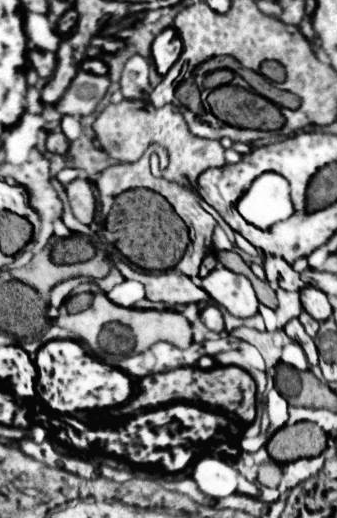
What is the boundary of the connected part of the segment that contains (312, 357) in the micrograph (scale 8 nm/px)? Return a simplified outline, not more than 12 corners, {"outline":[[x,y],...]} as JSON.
{"outline":[[297,318],[283,330],[301,344],[309,364],[319,364],[319,352],[313,338],[303,330]]}

